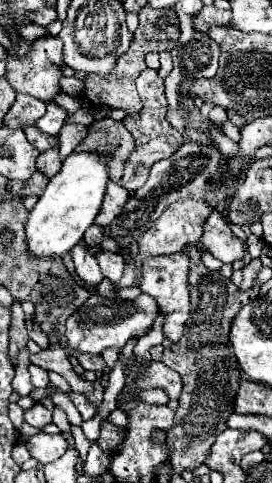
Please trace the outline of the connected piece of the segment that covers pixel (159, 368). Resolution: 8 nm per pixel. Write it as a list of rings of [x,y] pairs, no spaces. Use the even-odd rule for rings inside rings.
[[[130,356],[124,362],[124,376],[134,376],[134,384],[140,390],[152,390],[162,388],[170,400],[176,400],[182,392],[182,380],[176,370],[170,370],[162,362],[150,360],[148,364],[138,362],[136,356]],[[138,372],[138,374],[134,374]]]

